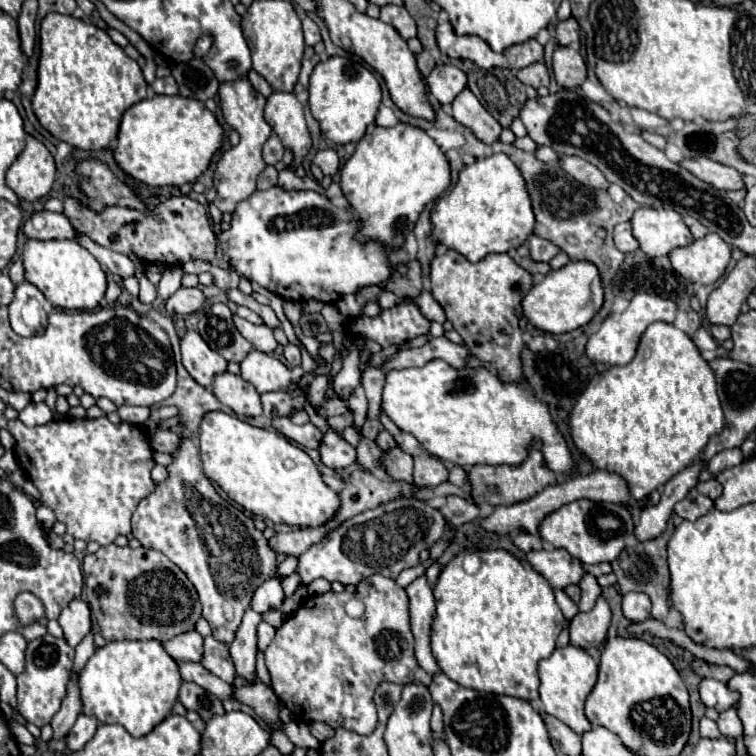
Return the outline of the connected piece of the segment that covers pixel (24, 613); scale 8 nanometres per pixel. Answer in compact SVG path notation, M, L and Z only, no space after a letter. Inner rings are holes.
M23 592L23 594L17 596L17 600L15 600L15 610L17 610L19 622L21 622L23 626L35 622L37 618L43 618L43 616L45 616L41 600L35 598L35 596L29 594L29 592Z

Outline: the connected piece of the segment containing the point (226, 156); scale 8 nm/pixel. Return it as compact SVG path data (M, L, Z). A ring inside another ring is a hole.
M247 76L233 80L233 82L223 82L219 86L219 102L221 102L225 120L239 132L241 142L237 146L233 146L231 150L223 152L217 162L217 168L215 168L217 198L213 204L221 212L233 212L241 200L245 200L247 196L251 196L255 192L255 180L267 166L261 158L261 146L271 136L271 126L263 118L265 96L261 96L261 92L255 92L255 88L251 86Z

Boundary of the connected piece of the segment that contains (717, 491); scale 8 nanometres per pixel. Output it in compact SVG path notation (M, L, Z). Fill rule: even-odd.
M711 478L711 480L707 480L707 482L699 482L697 484L697 490L701 492L701 494L705 494L705 496L709 496L711 500L717 500L719 496L721 496L721 484L715 480L715 478Z

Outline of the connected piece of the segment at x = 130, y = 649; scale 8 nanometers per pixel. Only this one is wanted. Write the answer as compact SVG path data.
M157 640L109 642L95 650L79 674L83 714L99 718L101 724L121 724L135 738L149 734L171 714L181 684L177 662Z

